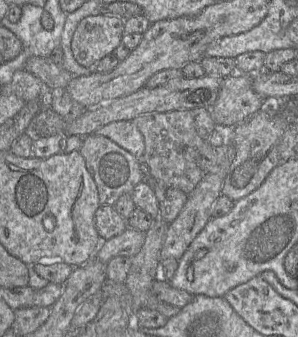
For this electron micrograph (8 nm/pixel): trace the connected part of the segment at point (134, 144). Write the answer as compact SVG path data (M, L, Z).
M117 121L97 129L93 135L105 136L137 159L144 154L144 137L132 121Z

